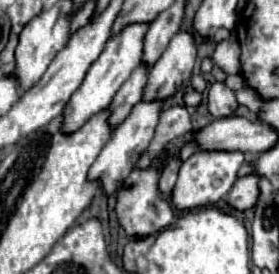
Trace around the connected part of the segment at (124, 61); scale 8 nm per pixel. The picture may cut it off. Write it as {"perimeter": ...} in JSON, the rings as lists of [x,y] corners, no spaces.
{"perimeter":[[[130,24],[118,36],[112,36],[108,40],[104,52],[88,68],[84,82],[70,96],[70,100],[64,108],[64,114],[62,114],[64,116],[64,122],[62,122],[62,132],[64,134],[76,132],[88,118],[92,118],[94,114],[98,114],[98,112],[102,112],[104,108],[110,106],[112,96],[120,90],[120,84],[124,84],[124,80],[128,80],[132,70],[142,62],[140,56],[142,56],[142,48],[144,48],[144,32],[148,32],[148,24]]]}

